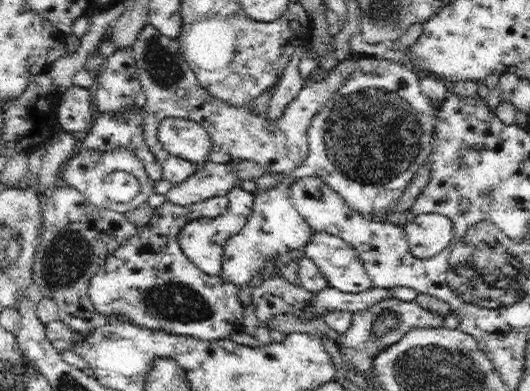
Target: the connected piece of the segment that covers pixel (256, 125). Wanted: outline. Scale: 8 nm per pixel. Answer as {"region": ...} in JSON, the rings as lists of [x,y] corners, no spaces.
{"region":[[[147,24],[146,27],[144,27],[144,30],[140,32],[138,39],[134,41],[134,45],[132,45],[130,50],[133,52],[135,64],[138,68],[138,80],[141,83],[142,89],[140,108],[141,111],[143,111],[141,126],[144,141],[154,154],[156,161],[160,163],[162,179],[166,179],[166,181],[174,185],[186,181],[190,175],[193,175],[194,171],[198,169],[198,163],[193,163],[171,155],[162,148],[157,133],[158,127],[164,119],[168,117],[180,117],[190,119],[198,123],[198,125],[201,125],[210,134],[212,146],[209,157],[214,163],[230,164],[235,168],[243,162],[256,163],[264,166],[266,173],[282,174],[284,177],[290,176],[307,158],[309,152],[308,127],[310,127],[310,123],[312,123],[312,117],[320,113],[320,109],[324,107],[324,104],[337,93],[338,89],[340,89],[344,83],[348,82],[351,73],[358,67],[358,60],[360,58],[356,55],[351,55],[346,60],[339,61],[333,69],[327,71],[326,75],[321,79],[322,81],[305,85],[294,101],[284,108],[282,115],[276,121],[270,122],[270,120],[266,118],[266,114],[256,114],[256,112],[250,110],[250,107],[235,106],[226,101],[218,100],[216,97],[212,97],[210,93],[207,93],[200,86],[196,74],[183,57],[177,38],[170,39],[166,37],[166,35],[162,35],[162,33],[152,25]]]}

